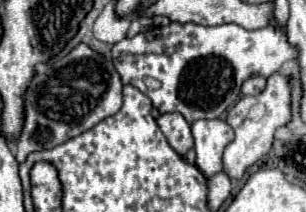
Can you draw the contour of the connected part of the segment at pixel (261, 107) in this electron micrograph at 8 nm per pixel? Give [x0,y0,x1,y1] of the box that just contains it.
[224,73,290,179]

